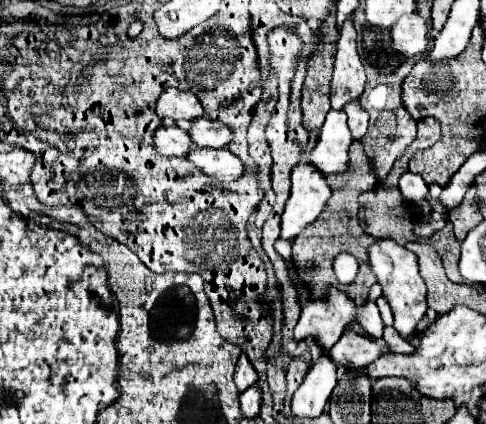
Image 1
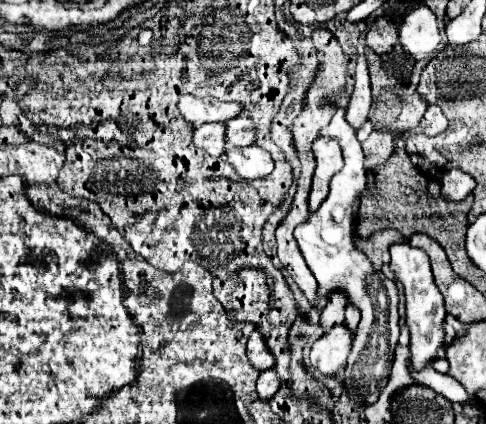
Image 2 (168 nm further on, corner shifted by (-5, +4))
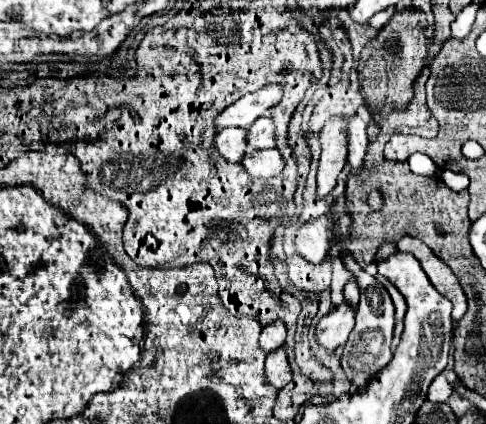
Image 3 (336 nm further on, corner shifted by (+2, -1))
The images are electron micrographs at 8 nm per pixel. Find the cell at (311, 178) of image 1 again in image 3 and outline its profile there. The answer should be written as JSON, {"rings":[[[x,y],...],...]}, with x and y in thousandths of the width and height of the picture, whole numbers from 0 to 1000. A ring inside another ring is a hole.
{"rings":[[[710,281],[673,285],[656,314],[660,370],[652,394],[652,465],[673,465],[689,432],[693,413],[714,384],[714,337],[710,337]]]}

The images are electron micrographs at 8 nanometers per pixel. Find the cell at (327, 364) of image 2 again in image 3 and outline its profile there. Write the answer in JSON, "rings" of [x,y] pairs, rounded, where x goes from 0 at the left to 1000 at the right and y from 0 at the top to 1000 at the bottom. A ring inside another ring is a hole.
{"rings":[[[714,715],[673,738],[648,776],[648,795],[669,828],[689,828],[714,809],[714,795],[730,767],[730,733]]]}

